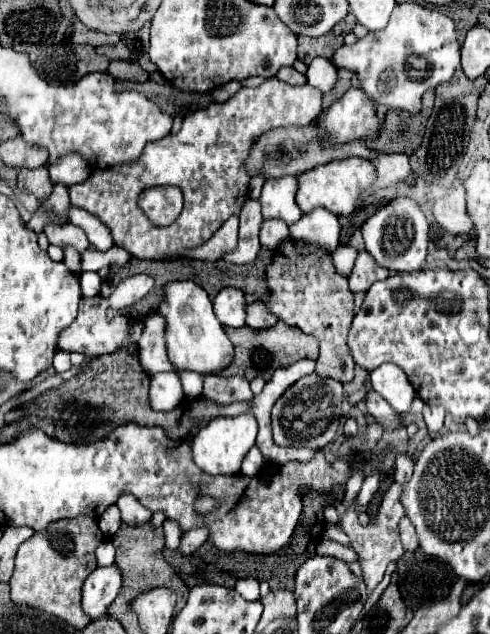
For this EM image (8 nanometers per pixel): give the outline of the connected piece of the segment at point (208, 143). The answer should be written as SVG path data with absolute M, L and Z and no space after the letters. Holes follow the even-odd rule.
M270 77L256 89L242 87L232 99L212 103L188 115L176 135L170 133L160 141L148 143L136 163L94 171L84 183L70 189L70 201L74 207L100 217L112 229L114 243L138 259L162 261L168 255L196 249L204 245L228 217L240 215L248 199L250 181L242 163L252 143L276 127L308 125L320 111L322 93L310 83L290 87L278 77ZM152 185L176 185L184 193L184 209L170 227L154 227L136 205L138 193Z

